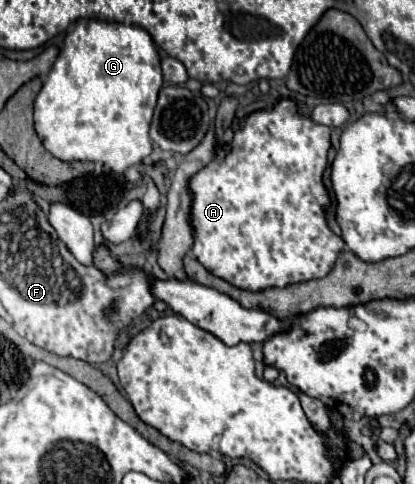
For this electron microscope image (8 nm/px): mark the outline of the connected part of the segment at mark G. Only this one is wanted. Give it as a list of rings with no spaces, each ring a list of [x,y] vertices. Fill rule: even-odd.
[[[79,19],[73,29],[69,31],[67,39],[65,39],[65,47],[61,49],[55,65],[49,71],[47,81],[43,83],[37,99],[35,99],[35,131],[39,135],[39,139],[43,141],[43,147],[55,155],[61,161],[99,161],[105,170],[115,174],[122,175],[127,167],[141,163],[147,155],[151,155],[151,139],[149,139],[149,125],[151,125],[151,117],[153,117],[153,109],[157,103],[157,93],[161,89],[163,77],[161,77],[161,67],[159,67],[159,55],[157,49],[153,45],[151,35],[147,35],[145,29],[135,27],[135,25],[123,25],[123,23],[107,23],[107,21],[99,21],[99,19]]]

